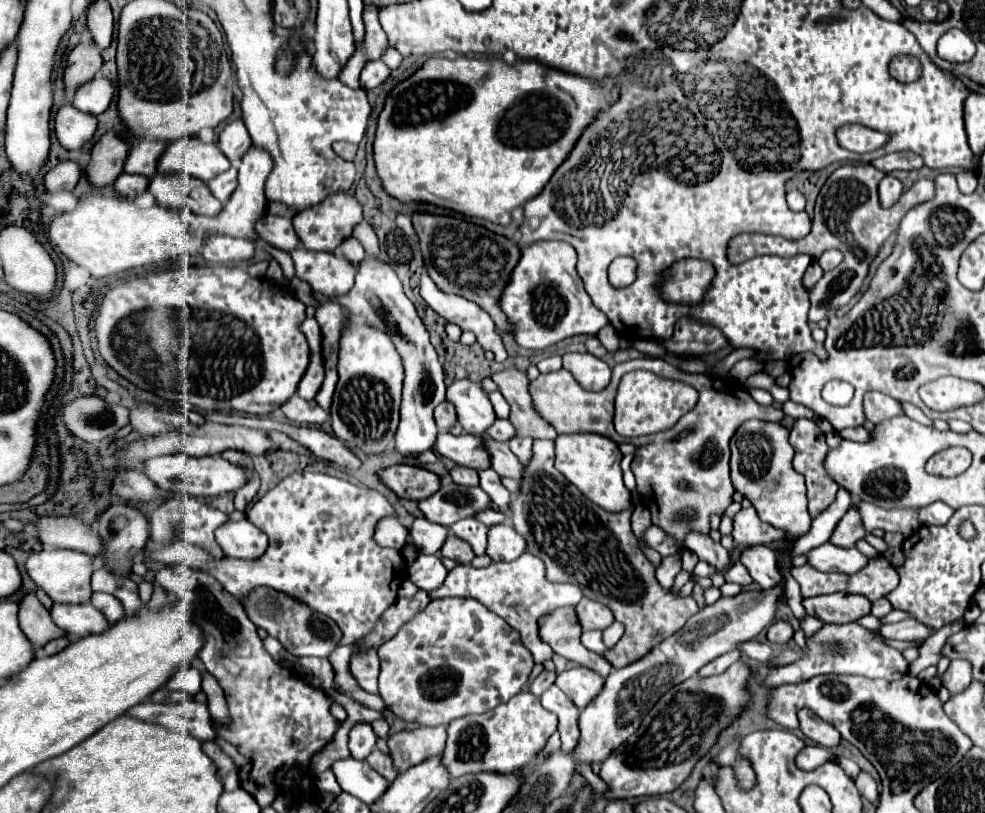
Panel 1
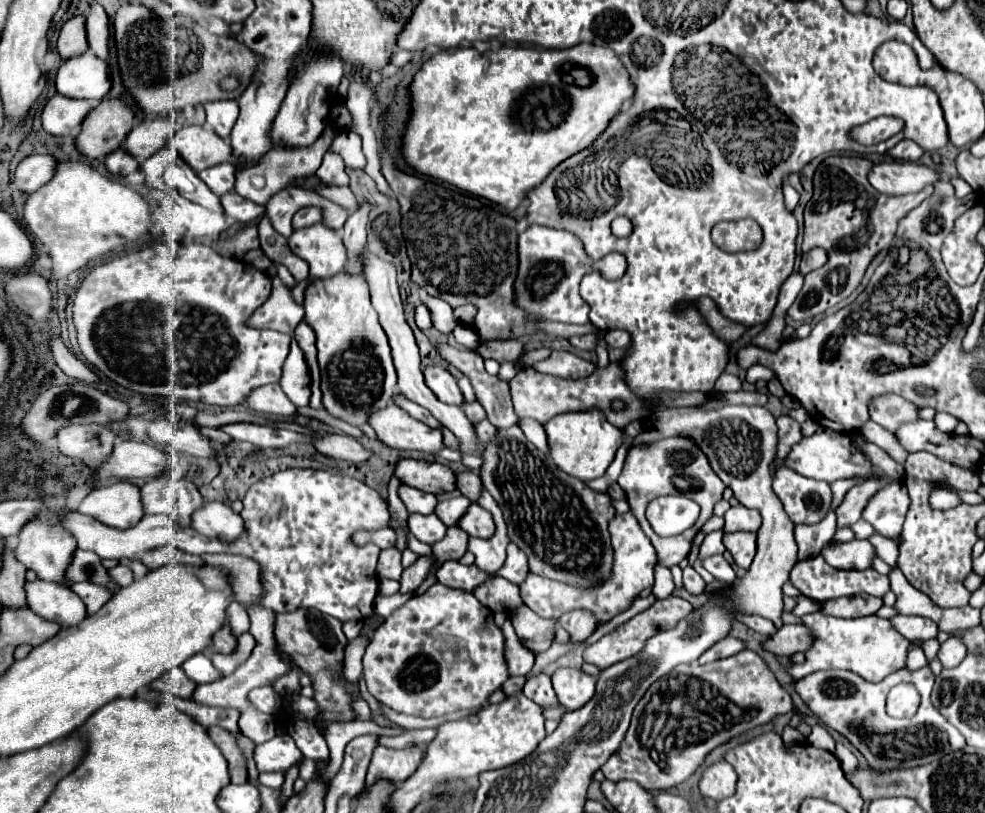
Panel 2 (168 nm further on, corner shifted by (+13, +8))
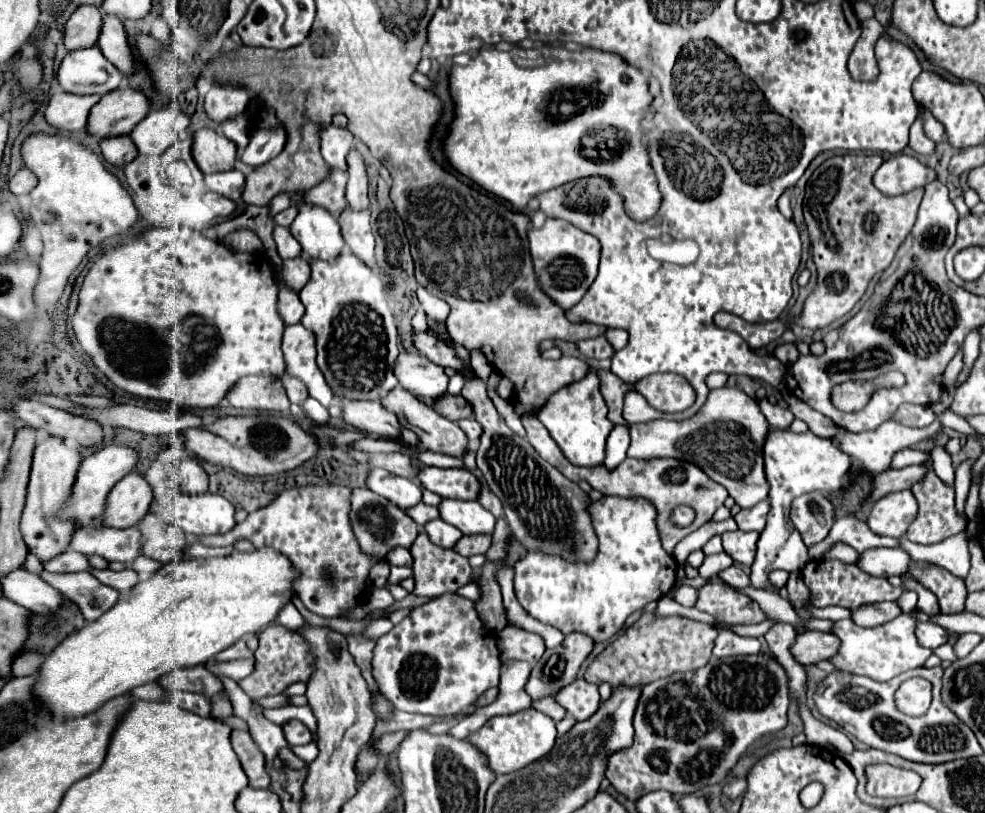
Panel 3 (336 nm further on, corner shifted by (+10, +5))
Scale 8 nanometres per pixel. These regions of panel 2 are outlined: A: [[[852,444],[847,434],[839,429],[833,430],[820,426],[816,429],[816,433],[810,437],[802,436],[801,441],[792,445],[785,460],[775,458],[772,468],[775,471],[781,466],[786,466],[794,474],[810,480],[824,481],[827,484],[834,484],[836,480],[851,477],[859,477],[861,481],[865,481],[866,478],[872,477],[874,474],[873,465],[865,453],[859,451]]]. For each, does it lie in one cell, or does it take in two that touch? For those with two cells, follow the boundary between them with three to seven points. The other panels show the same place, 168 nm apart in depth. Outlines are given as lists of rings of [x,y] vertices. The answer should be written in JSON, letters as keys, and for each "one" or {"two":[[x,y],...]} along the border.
{"A":"one"}

